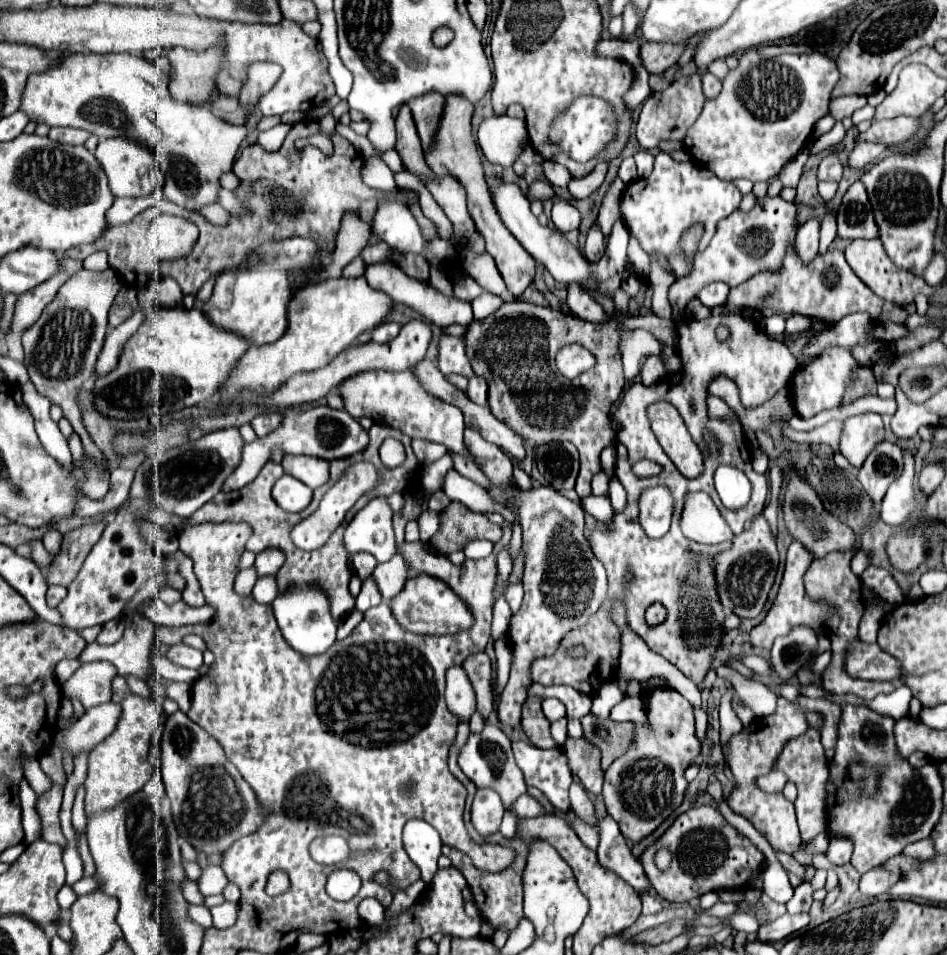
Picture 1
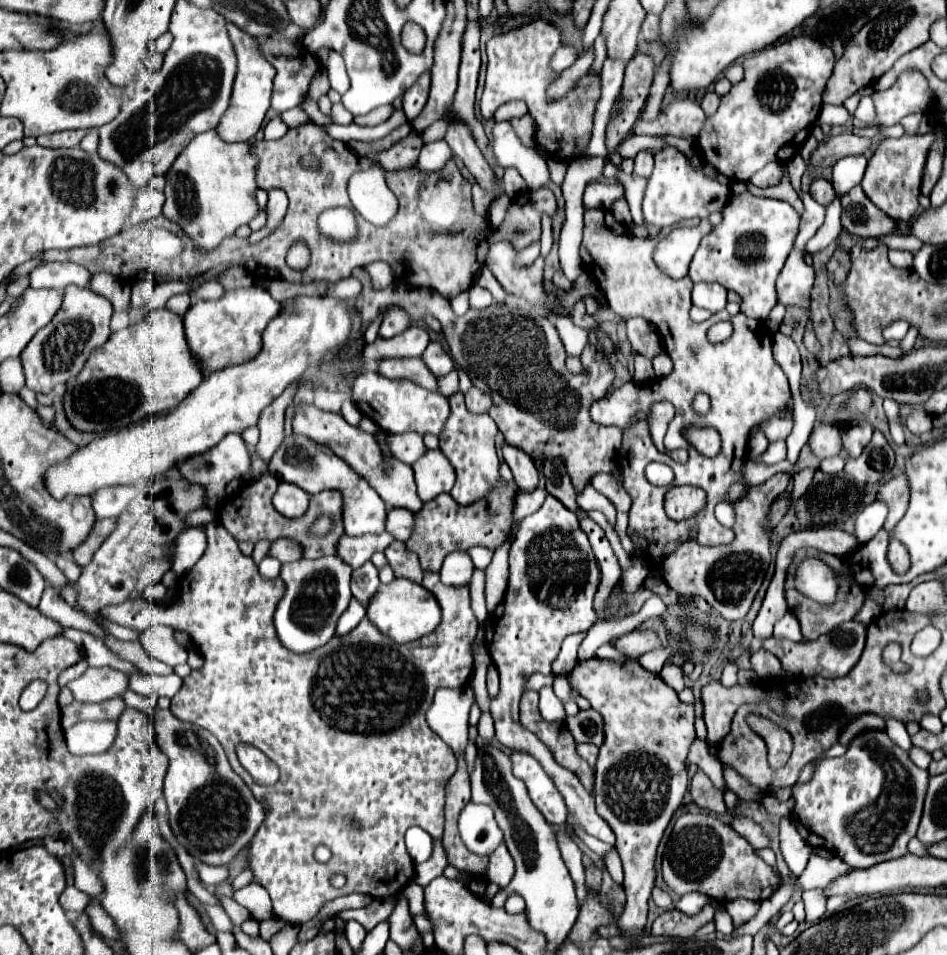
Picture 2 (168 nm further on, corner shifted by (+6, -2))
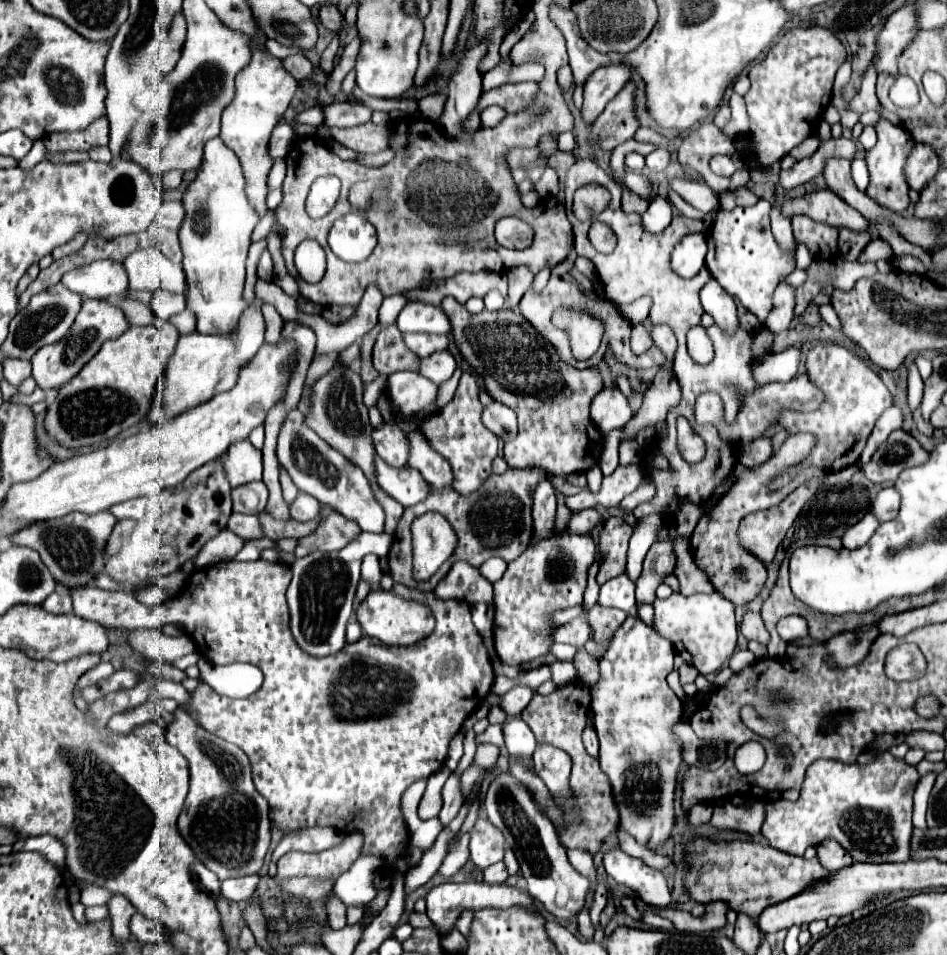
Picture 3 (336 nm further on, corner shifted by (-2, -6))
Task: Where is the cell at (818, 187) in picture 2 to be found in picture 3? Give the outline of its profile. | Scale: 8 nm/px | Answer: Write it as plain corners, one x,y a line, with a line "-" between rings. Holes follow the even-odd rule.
816,190
802,198
790,200
784,204
782,214
792,218
794,214
808,214
812,220
834,226
834,228
848,228
848,230
868,230
870,224
862,218
860,212
850,208
840,196
832,194
832,190

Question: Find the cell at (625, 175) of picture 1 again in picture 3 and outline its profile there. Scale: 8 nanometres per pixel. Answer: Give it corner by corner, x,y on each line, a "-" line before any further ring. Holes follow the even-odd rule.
636,152
626,154
626,168
632,172
642,172
644,170
644,156
636,154

